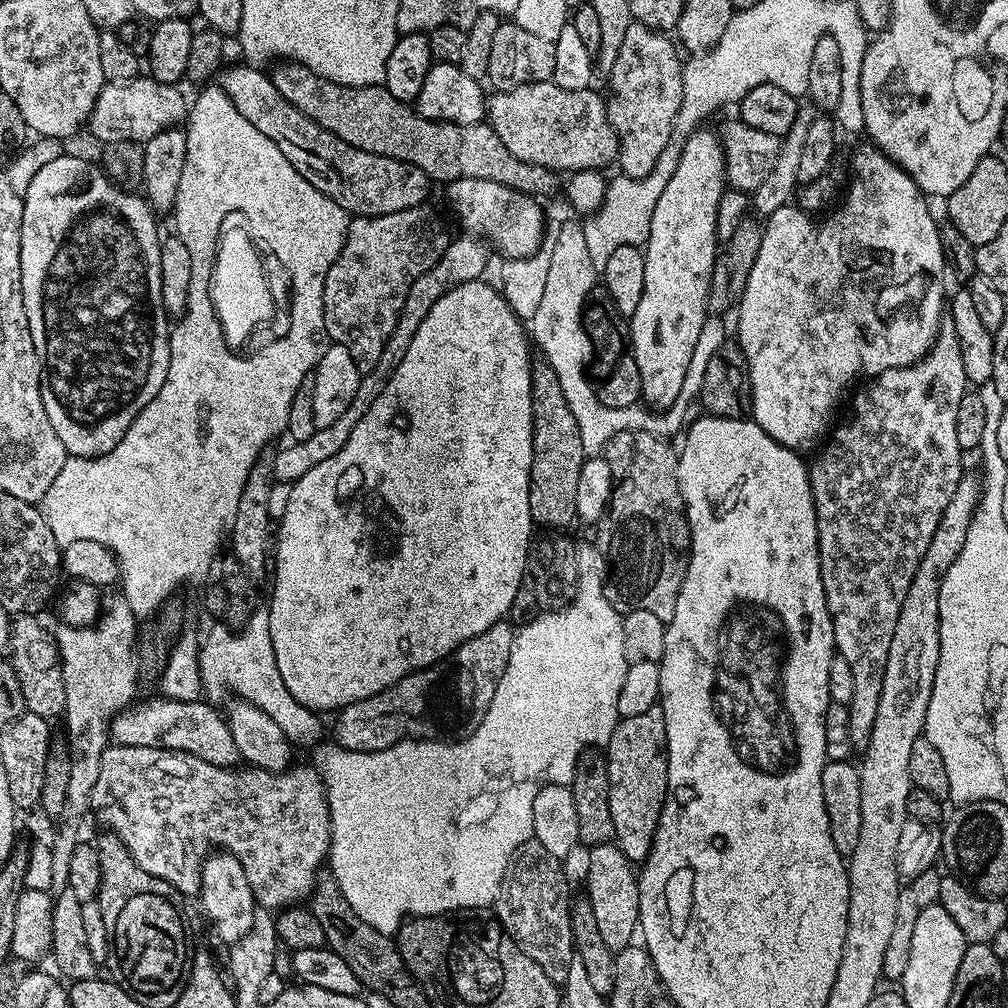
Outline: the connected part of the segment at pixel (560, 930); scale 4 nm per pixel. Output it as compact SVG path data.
M527 840L512 855L494 905L494 915L505 932L527 956L542 966L546 978L550 978L557 986L563 985L566 974L570 974L570 962L574 958L570 895L563 866L562 860L550 854L541 842Z

